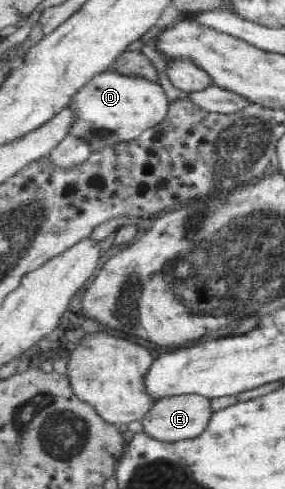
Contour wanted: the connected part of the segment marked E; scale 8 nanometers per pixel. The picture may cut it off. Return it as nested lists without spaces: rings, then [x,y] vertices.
[[[185,394],[157,400],[151,413],[145,418],[144,431],[164,442],[180,442],[195,439],[204,434],[214,418],[213,400],[199,394]]]

